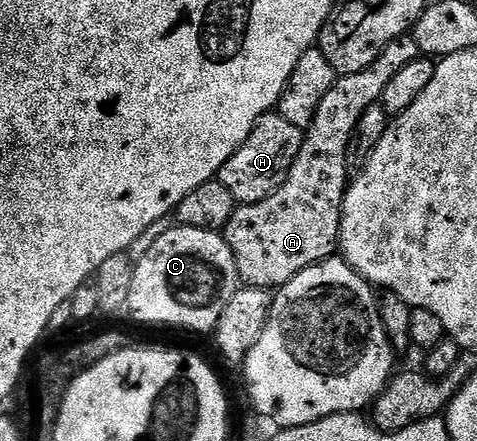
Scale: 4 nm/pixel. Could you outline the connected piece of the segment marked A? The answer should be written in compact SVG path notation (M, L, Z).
M406 34L387 45L367 70L359 70L359 74L338 76L331 90L327 90L319 111L315 113L311 126L305 132L305 140L291 166L288 180L283 182L279 190L275 190L275 194L263 198L263 202L242 204L233 211L223 235L227 246L231 246L237 275L244 287L270 290L282 288L284 284L291 282L291 278L295 278L295 274L307 270L321 260L330 259L338 251L341 238L341 207L345 201L346 187L351 180L351 174L345 165L347 142L351 142L356 133L359 118L363 118L363 110L380 101L383 90L387 90L387 82L391 82L391 78L395 78L395 74L399 74L399 70L403 70L407 62L420 59L422 55L419 45L415 43L412 34Z

